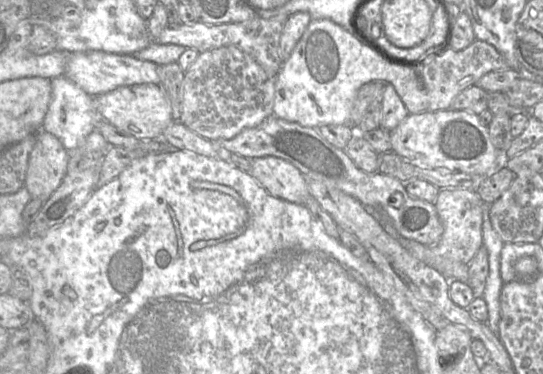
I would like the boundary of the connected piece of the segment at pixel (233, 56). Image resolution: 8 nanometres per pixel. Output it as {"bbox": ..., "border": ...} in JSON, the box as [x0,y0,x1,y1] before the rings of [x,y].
{"bbox":[180,46,275,142],"border":[[[236,46],[202,52],[184,74],[180,122],[200,137],[217,142],[232,139],[247,128],[260,125],[273,115],[275,78],[267,76],[260,65]]]}

